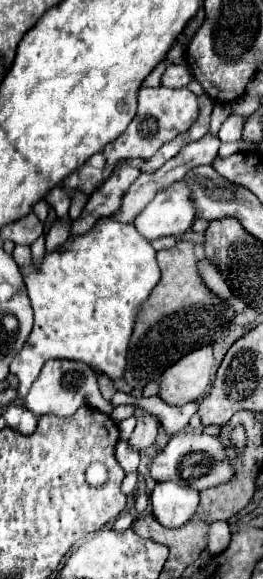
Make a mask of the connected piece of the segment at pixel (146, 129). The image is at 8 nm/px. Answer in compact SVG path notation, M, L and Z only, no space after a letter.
M142 86L138 92L138 112L134 120L128 124L128 128L122 132L122 136L116 138L116 142L110 142L102 154L106 160L106 168L112 170L118 162L130 160L130 158L152 158L162 144L170 142L178 132L186 132L194 124L194 118L198 118L198 98L188 88L146 88Z

